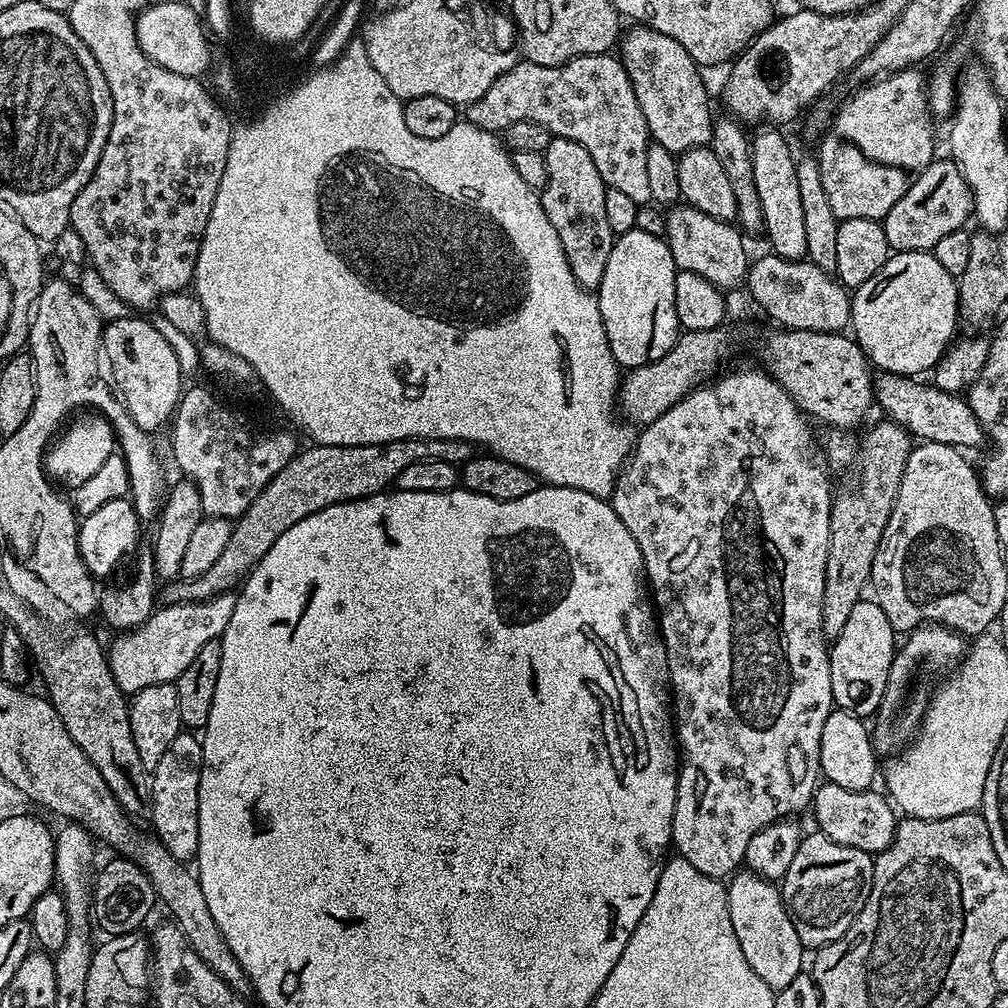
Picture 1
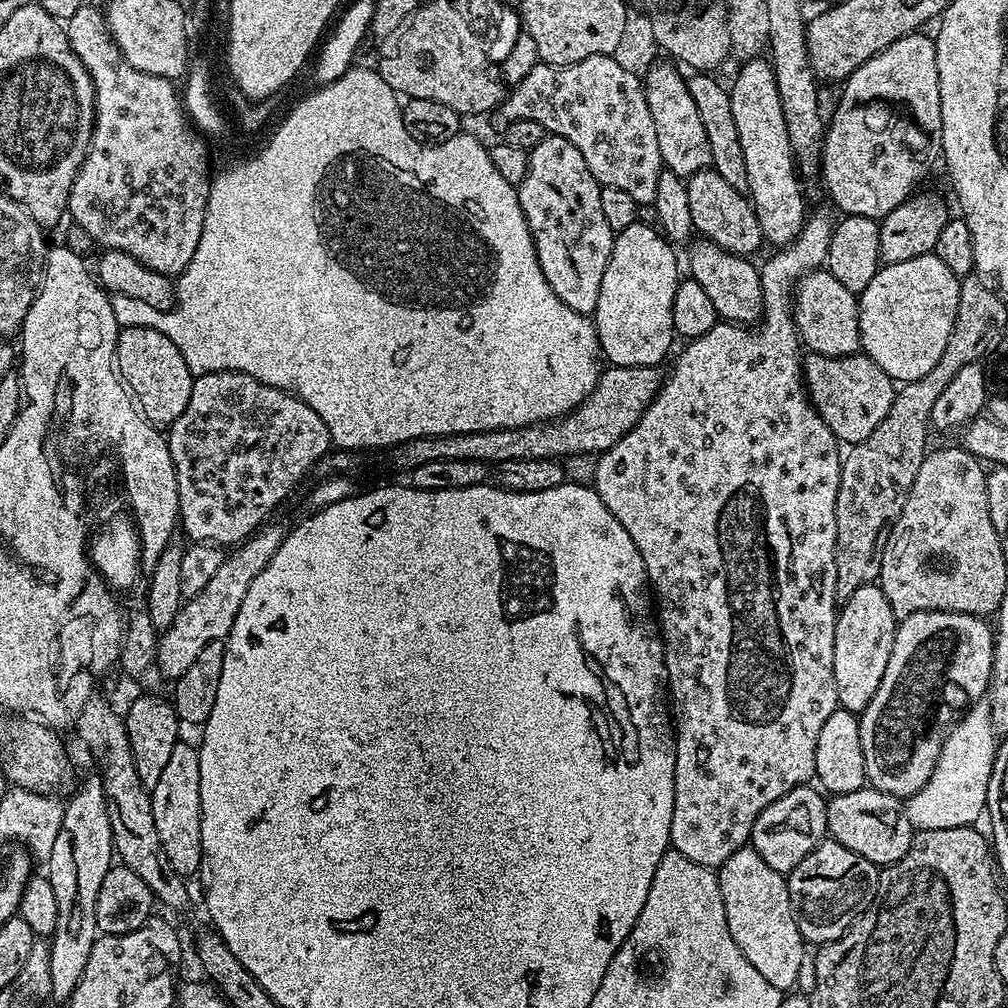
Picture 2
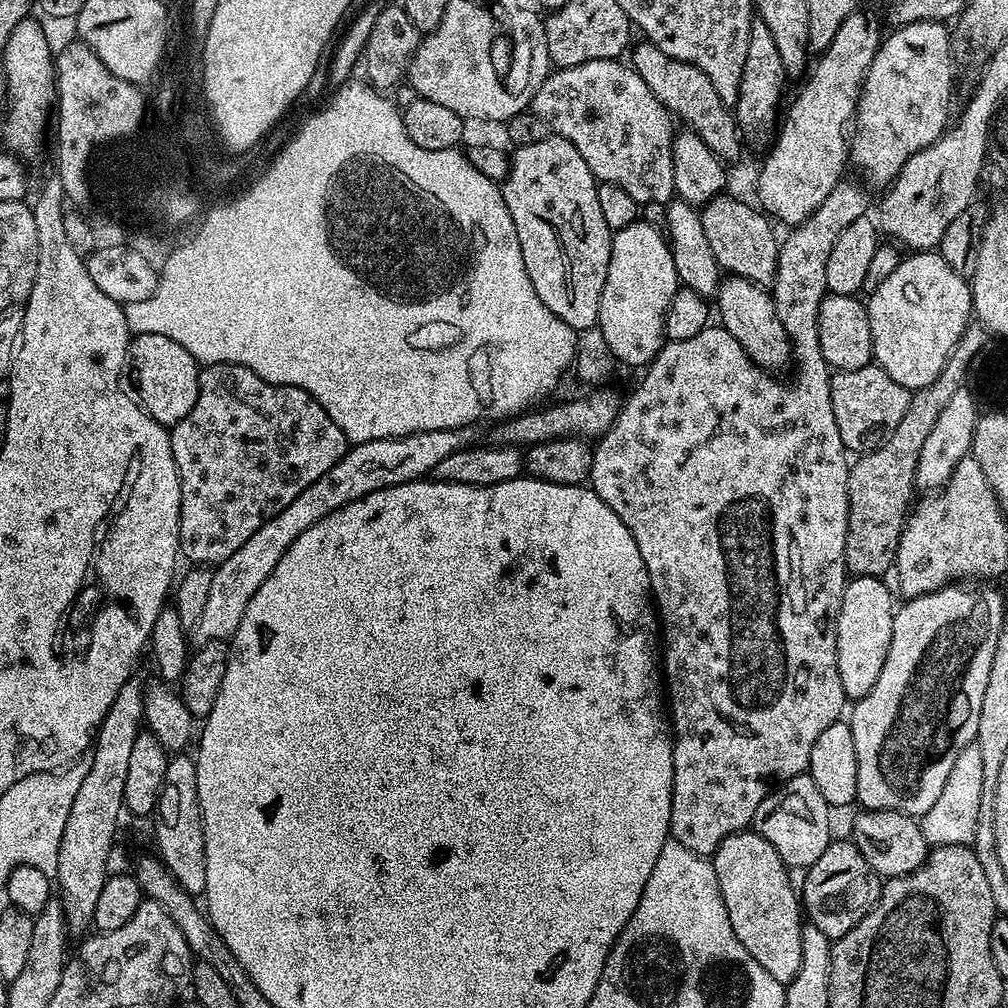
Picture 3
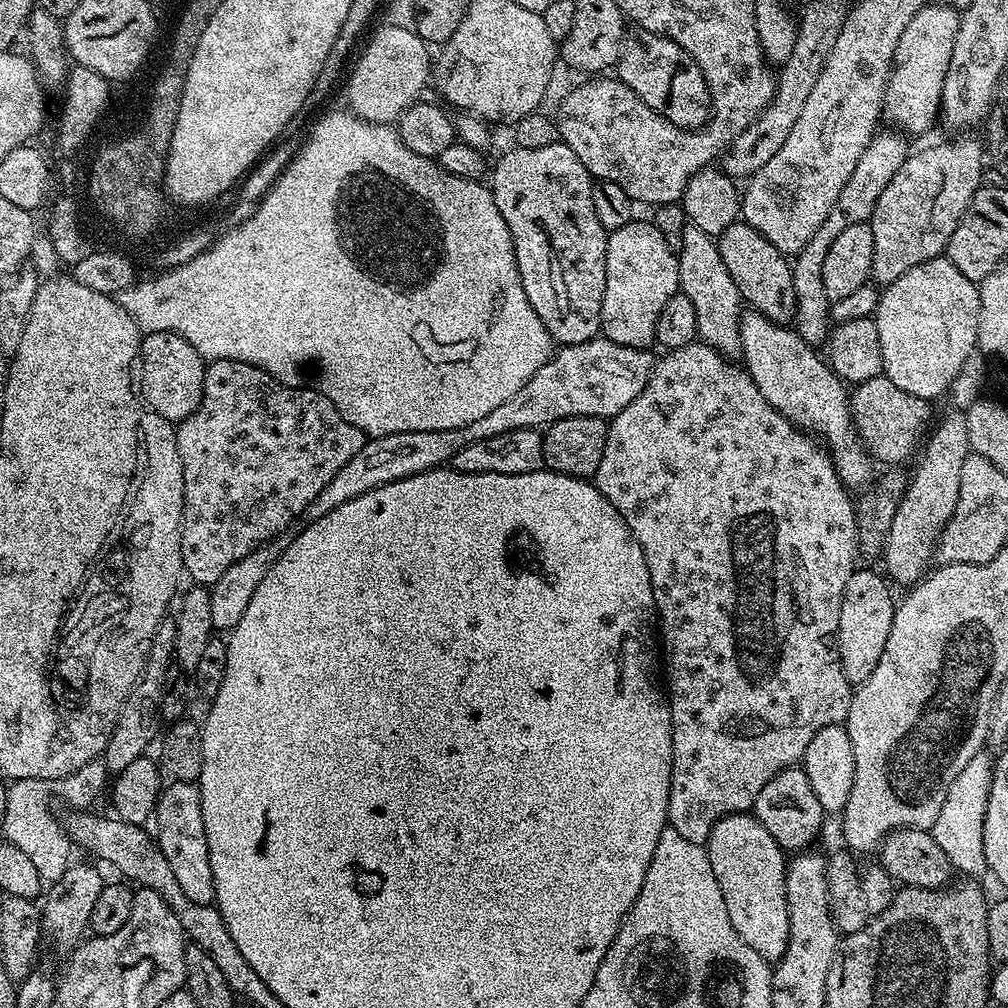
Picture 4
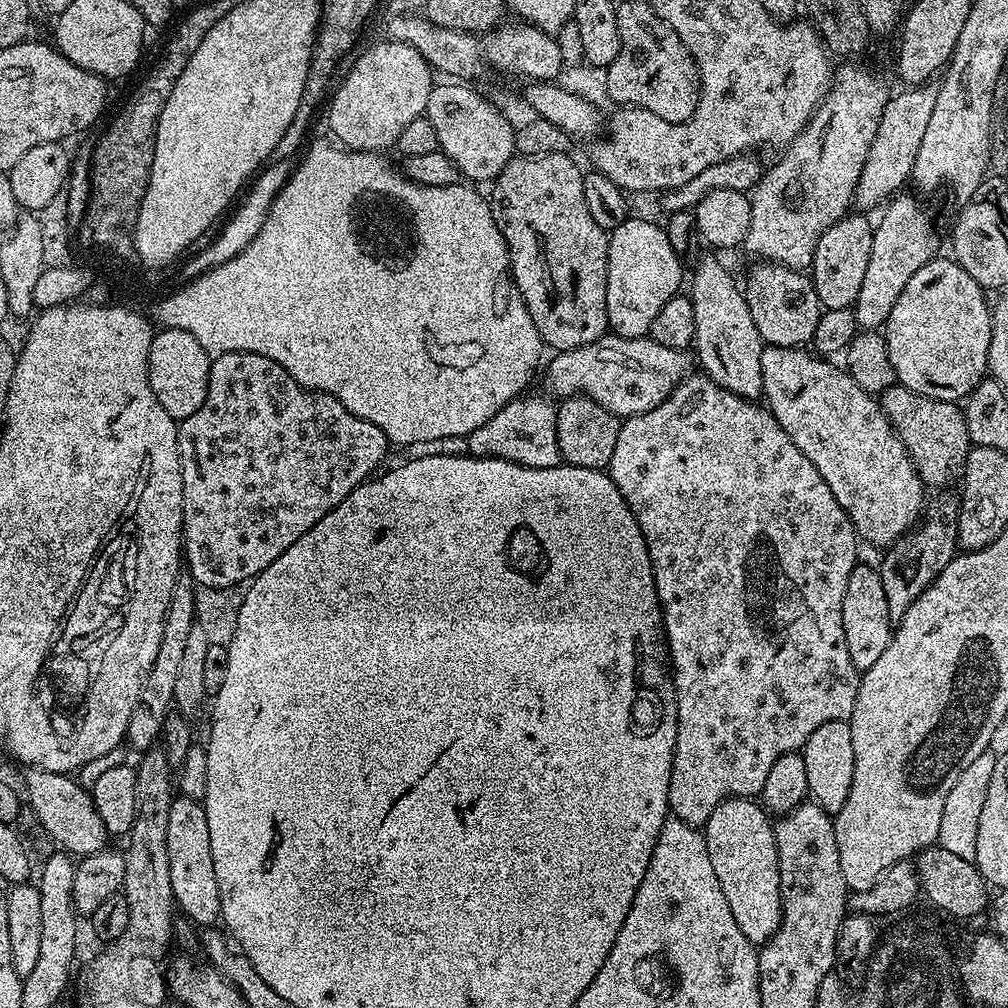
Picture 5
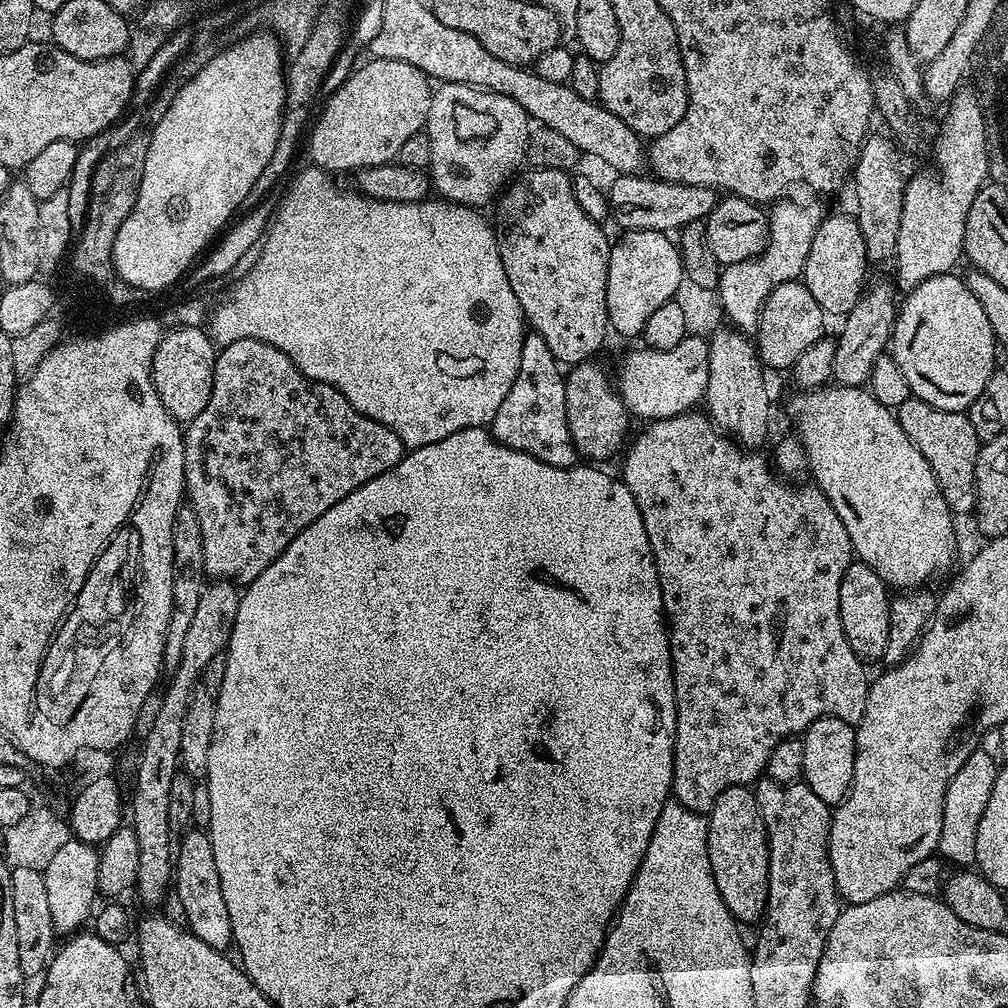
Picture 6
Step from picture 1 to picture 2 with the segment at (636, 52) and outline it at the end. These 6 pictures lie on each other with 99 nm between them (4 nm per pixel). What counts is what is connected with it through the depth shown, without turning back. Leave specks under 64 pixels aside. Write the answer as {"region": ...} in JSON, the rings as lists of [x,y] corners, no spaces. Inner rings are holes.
{"region":[[[653,63],[642,76],[646,102],[649,103],[651,117],[654,118],[655,133],[658,134],[658,154],[667,171],[685,178],[712,167],[710,138],[706,138],[706,126],[698,115],[698,106],[688,93],[688,80],[679,72],[675,63]]]}

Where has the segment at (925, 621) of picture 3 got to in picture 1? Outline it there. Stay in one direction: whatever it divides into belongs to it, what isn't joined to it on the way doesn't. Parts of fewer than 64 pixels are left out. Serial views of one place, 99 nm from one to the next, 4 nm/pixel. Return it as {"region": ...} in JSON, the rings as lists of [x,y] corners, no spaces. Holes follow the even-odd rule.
{"region":[[[925,624],[922,628],[913,628],[907,633],[905,640],[908,641],[905,644],[903,641],[896,649],[896,657],[890,666],[890,678],[886,682],[886,694],[882,694],[880,708],[874,714],[876,725],[873,723],[870,728],[872,748],[880,758],[891,758],[908,746],[924,723],[924,712],[928,709],[928,702],[936,690],[936,685],[964,659],[966,651],[965,637],[950,628],[943,628],[940,624]]]}

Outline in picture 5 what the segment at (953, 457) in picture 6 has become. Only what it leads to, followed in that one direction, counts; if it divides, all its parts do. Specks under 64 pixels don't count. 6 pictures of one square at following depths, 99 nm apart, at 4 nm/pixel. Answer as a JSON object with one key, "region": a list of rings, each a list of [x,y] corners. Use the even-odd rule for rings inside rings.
{"region":[[[898,382],[879,393],[878,403],[890,426],[896,431],[896,437],[908,451],[908,457],[920,473],[920,481],[925,486],[929,489],[936,488],[932,490],[944,490],[963,477],[970,441],[964,409],[959,403],[914,394],[914,390]]]}

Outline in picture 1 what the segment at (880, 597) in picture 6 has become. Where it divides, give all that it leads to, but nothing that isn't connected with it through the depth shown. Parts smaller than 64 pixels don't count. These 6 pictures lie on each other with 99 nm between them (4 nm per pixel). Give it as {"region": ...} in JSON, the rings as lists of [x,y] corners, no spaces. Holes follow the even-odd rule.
{"region":[[[862,598],[850,610],[850,618],[846,626],[842,626],[842,634],[831,641],[828,661],[830,662],[830,686],[832,687],[832,702],[839,711],[849,712],[861,718],[871,717],[880,708],[882,694],[886,694],[886,682],[890,678],[890,666],[896,657],[898,633],[890,626],[890,618],[878,606],[875,599]]]}

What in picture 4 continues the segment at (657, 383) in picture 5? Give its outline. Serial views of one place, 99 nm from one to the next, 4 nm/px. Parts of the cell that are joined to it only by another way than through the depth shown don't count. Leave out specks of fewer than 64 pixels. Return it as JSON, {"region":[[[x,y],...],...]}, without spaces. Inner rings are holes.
{"region":[[[607,338],[566,344],[540,367],[538,374],[534,374],[534,378],[530,378],[514,398],[506,398],[498,410],[490,410],[490,414],[470,422],[470,426],[454,430],[410,430],[365,439],[362,450],[358,450],[358,454],[354,454],[354,458],[334,474],[334,478],[330,478],[318,498],[310,502],[307,519],[322,518],[322,514],[330,514],[334,506],[342,506],[342,502],[350,502],[370,490],[378,490],[378,486],[447,465],[458,450],[510,430],[540,430],[571,416],[617,416],[630,406],[630,402],[634,402],[634,398],[638,398],[638,394],[642,394],[642,390],[646,390],[654,363],[654,356],[650,353],[648,348],[622,346]]]}

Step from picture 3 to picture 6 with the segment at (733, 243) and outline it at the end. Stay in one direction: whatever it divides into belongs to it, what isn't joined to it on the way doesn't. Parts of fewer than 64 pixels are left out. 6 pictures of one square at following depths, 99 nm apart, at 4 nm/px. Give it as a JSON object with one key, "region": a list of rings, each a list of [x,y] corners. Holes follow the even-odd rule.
{"region":[[[800,280],[782,282],[766,298],[766,302],[760,311],[760,321],[754,333],[754,343],[758,349],[760,363],[765,369],[784,368],[791,369],[798,357],[814,346],[816,340],[821,339],[826,321],[826,313],[814,302],[814,294],[806,290],[806,286]]]}

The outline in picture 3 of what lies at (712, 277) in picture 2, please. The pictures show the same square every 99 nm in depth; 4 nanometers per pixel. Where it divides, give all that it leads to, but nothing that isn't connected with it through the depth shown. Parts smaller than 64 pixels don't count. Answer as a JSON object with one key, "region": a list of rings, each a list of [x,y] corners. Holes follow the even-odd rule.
{"region":[[[728,274],[721,279],[720,286],[716,289],[714,308],[715,311],[716,308],[720,311],[719,323],[730,334],[734,334],[734,338],[738,338],[738,346],[746,350],[746,354],[758,367],[765,370],[777,370],[787,364],[789,367],[792,342],[778,318],[776,301],[771,291],[741,276]]]}

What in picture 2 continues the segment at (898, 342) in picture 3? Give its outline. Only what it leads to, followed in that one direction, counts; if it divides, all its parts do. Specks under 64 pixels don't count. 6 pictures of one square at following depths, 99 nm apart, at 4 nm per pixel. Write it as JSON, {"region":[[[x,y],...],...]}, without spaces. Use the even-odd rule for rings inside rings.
{"region":[[[934,254],[884,264],[876,271],[874,278],[870,278],[870,286],[866,286],[866,290],[858,296],[863,355],[872,359],[893,382],[922,378],[922,374],[938,366],[938,358],[942,358],[942,350],[946,350],[946,342],[958,314],[959,297],[960,280],[952,273],[950,266]]]}

